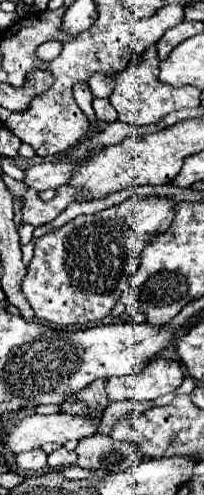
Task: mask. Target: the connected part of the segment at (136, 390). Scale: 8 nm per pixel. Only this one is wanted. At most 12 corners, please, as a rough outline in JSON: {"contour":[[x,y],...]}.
{"contour":[[156,357],[142,373],[110,377],[110,401],[158,399],[178,389],[178,359]]}

